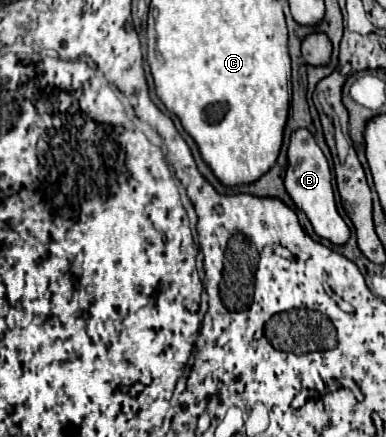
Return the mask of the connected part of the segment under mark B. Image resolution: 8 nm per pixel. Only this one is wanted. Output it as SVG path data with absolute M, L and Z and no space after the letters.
M306 128L296 130L290 136L290 146L288 146L288 170L286 170L286 178L284 178L286 192L294 200L296 208L302 210L308 216L316 236L320 236L324 240L330 240L332 244L344 246L348 242L348 238L350 238L350 228L348 228L348 224L342 220L342 216L336 210L336 202L334 202L334 192L332 192L332 182L330 180L332 180L332 176L330 176L328 160L322 154L320 146L316 144L314 136Z

